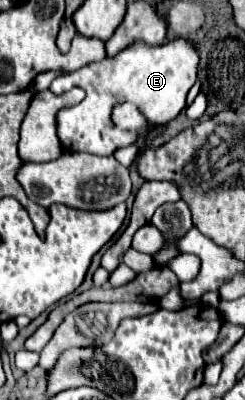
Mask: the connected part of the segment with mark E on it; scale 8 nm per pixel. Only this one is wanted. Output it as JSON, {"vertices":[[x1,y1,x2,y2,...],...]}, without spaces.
{"vertices":[[177,37,177,39,171,39,169,43,163,43,157,47,141,43,141,41,131,43,129,47,125,47,125,51,119,51,115,57,105,57,103,61,89,63,87,67,81,67,73,73,57,77,49,87,54,94,61,95,75,87,85,91,85,99,79,105,61,109,57,115,57,133,59,133,63,149,65,151,85,151,85,153,93,153,93,155,113,155,117,149,133,145,137,135,133,135,131,131,121,131,113,125,113,121,111,121,113,105,119,101,129,101,143,111,143,115,149,119,149,123,163,125,169,119,173,119,175,115,179,115,179,111,185,107,187,93,197,81,197,67,199,67,199,55,197,55,195,43,189,39]]}

